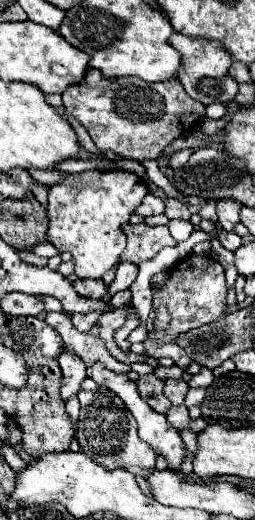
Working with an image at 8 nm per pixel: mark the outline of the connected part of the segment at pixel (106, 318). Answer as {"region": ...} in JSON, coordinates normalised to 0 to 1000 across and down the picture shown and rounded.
{"region":[[[482,592],[455,594],[439,600],[420,600],[392,608],[384,625],[392,629],[392,648],[404,650],[420,673],[435,677],[443,688],[459,688],[482,700],[514,700],[514,696],[576,696],[592,704],[624,704],[600,688],[561,688],[561,685],[514,685],[514,681],[482,681],[455,663],[443,642],[451,635],[490,621],[494,596]]]}

